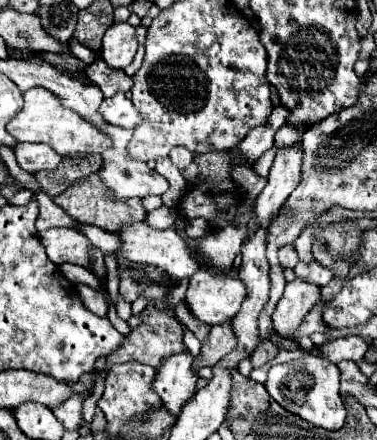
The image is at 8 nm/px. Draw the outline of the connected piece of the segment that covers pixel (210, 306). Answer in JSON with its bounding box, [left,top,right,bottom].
[186,267,246,325]

